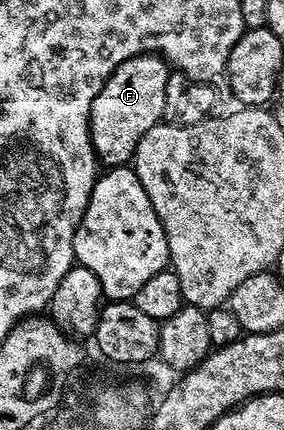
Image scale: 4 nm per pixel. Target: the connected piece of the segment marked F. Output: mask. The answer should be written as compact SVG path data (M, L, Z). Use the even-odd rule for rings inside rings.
M159 54L132 56L116 68L111 78L107 78L103 90L95 94L89 115L89 137L93 153L102 165L128 165L139 146L139 138L162 123L170 71L170 65Z

